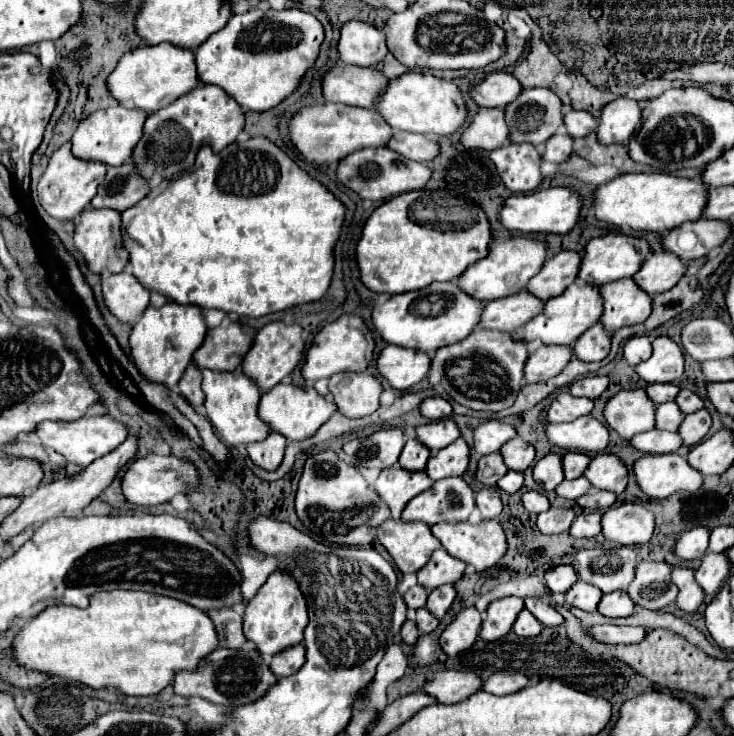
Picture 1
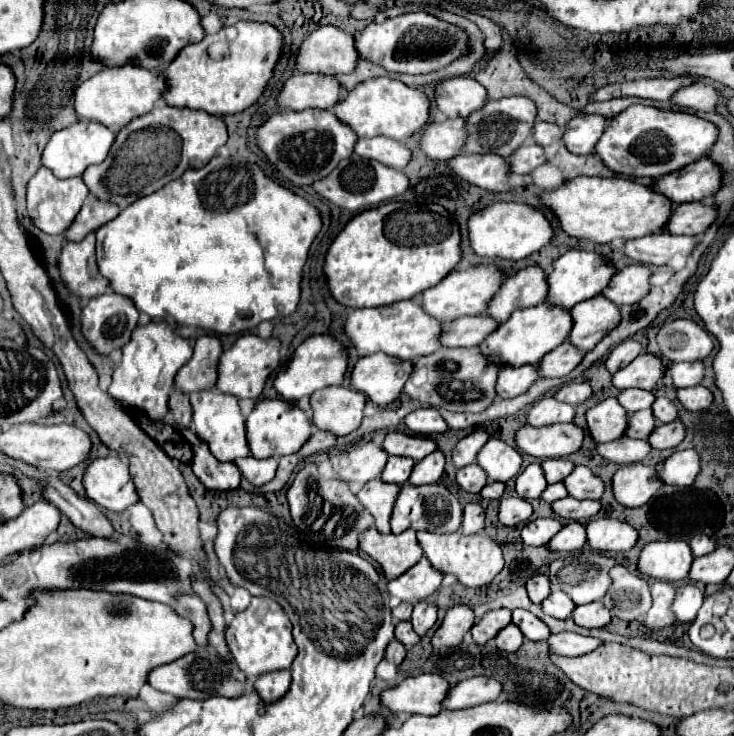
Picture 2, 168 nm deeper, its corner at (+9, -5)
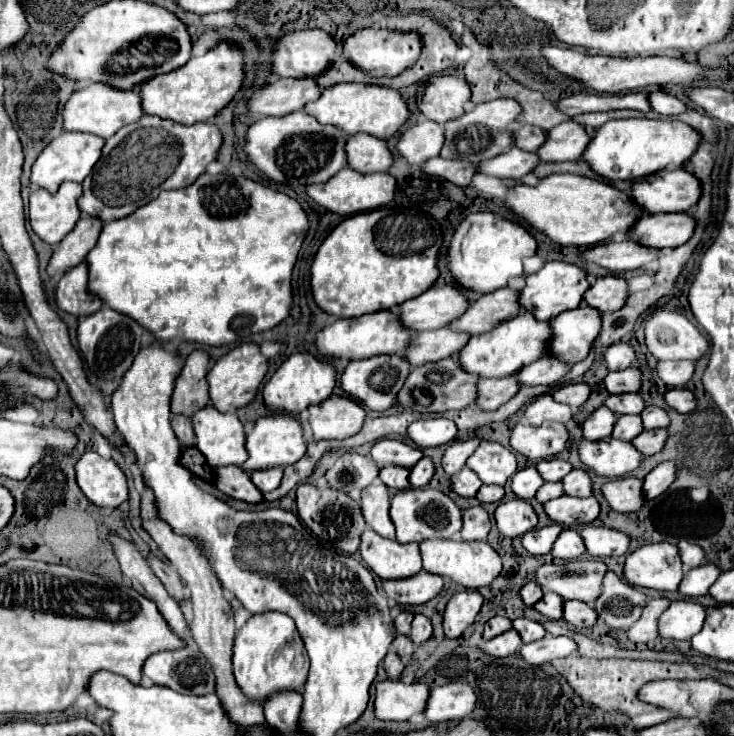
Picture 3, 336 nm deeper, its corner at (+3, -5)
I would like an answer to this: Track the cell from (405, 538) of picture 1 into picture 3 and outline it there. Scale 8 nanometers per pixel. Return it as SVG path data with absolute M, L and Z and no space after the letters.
M374 530L362 532L360 556L364 564L382 580L402 580L416 576L422 570L418 544L402 546L396 540L386 540Z

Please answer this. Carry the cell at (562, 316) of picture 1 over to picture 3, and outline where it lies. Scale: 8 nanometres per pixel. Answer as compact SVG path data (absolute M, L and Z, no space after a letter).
M520 312L516 318L502 322L494 330L472 336L456 354L456 360L464 372L476 374L478 378L506 378L522 370L522 366L542 358L546 352L546 338L550 338L548 322L534 322L530 314Z

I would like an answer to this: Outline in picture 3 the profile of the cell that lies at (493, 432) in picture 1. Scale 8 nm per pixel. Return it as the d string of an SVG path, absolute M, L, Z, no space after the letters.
M470 438L470 440L464 440L464 442L454 442L446 448L444 456L442 456L442 468L446 474L456 474L464 468L468 456L478 448L480 444L480 438Z

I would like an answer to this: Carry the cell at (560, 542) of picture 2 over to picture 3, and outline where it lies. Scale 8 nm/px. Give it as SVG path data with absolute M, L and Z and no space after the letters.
M564 528L552 546L552 556L556 560L564 560L564 562L572 562L572 560L580 558L584 552L586 552L584 542L582 542L578 530L574 530L574 528Z

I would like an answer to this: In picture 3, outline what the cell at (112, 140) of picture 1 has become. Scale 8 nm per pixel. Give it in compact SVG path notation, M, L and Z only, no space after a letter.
M60 134L54 142L50 142L50 146L46 146L38 160L32 166L32 174L30 174L30 182L36 188L42 188L50 194L56 194L62 182L82 182L86 178L86 174L90 174L90 170L94 168L94 164L98 162L98 158L102 156L102 146L104 140L102 138L94 138L92 134Z

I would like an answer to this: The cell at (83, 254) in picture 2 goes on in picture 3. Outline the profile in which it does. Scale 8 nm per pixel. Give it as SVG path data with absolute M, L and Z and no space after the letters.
M82 262L80 266L68 270L56 288L56 306L76 318L90 316L102 308L102 300L94 298L86 290L88 284L88 266Z

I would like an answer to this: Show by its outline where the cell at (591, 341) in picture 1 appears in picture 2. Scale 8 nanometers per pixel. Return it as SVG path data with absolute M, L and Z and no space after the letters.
M564 342L562 346L558 346L556 350L552 350L550 354L546 354L538 366L540 376L544 378L560 378L570 374L584 358L584 352L576 350L576 346L572 346L570 342Z

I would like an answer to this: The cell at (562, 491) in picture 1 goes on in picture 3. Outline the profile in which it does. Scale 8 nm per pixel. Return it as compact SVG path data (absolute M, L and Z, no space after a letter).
M556 482L556 484L542 484L540 490L536 492L536 500L544 504L544 502L548 502L550 498L558 498L558 496L562 496L562 494L564 494L562 482Z

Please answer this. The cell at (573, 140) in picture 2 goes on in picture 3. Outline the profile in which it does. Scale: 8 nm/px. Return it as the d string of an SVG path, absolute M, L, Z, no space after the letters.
M568 120L554 126L554 130L546 134L546 142L538 148L536 154L542 162L578 160L590 138L592 136L584 126L578 126L574 120Z

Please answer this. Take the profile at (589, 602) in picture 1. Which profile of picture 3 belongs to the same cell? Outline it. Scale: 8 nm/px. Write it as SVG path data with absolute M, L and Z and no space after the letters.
M544 592L544 596L532 608L538 610L548 620L560 620L562 618L562 598L558 598L556 594Z

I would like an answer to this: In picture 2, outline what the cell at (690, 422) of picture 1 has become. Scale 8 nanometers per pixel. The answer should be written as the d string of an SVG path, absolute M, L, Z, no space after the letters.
M676 420L670 424L658 426L652 432L652 438L648 438L648 442L652 442L652 448L666 450L666 448L676 448L684 438L686 438L686 426L684 426L684 422Z

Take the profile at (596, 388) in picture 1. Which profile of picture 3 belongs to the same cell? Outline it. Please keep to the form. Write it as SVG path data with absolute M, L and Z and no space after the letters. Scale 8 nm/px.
M582 382L578 384L562 384L558 388L552 390L552 398L556 402L562 402L562 404L568 404L570 408L578 408L582 406L590 396L590 388Z

